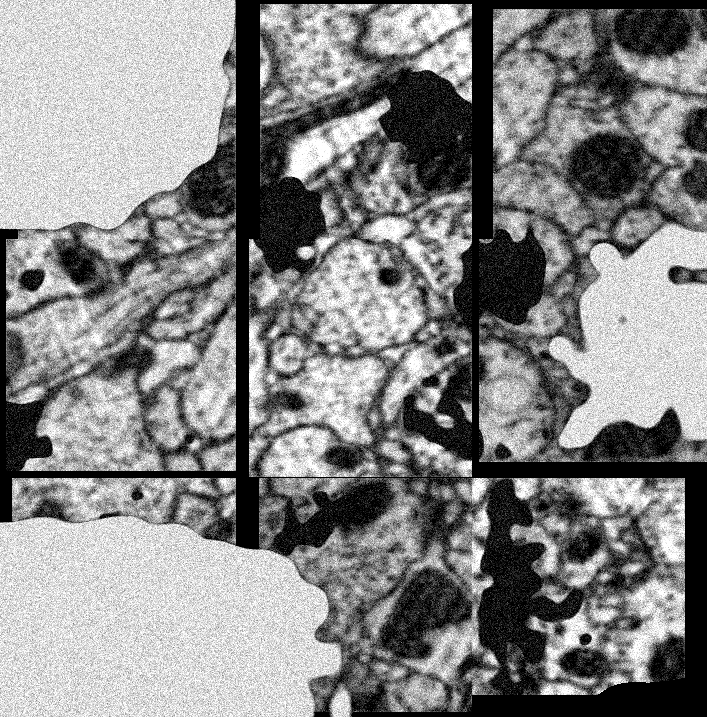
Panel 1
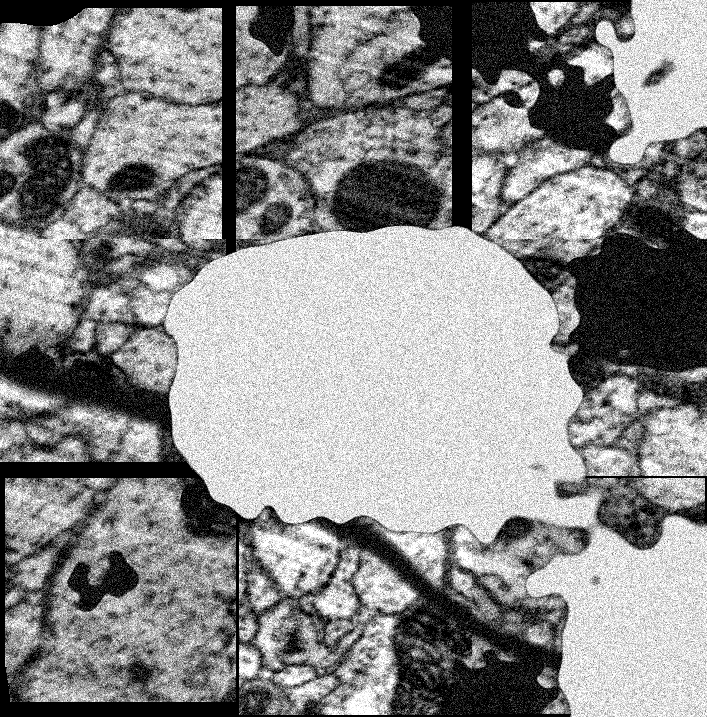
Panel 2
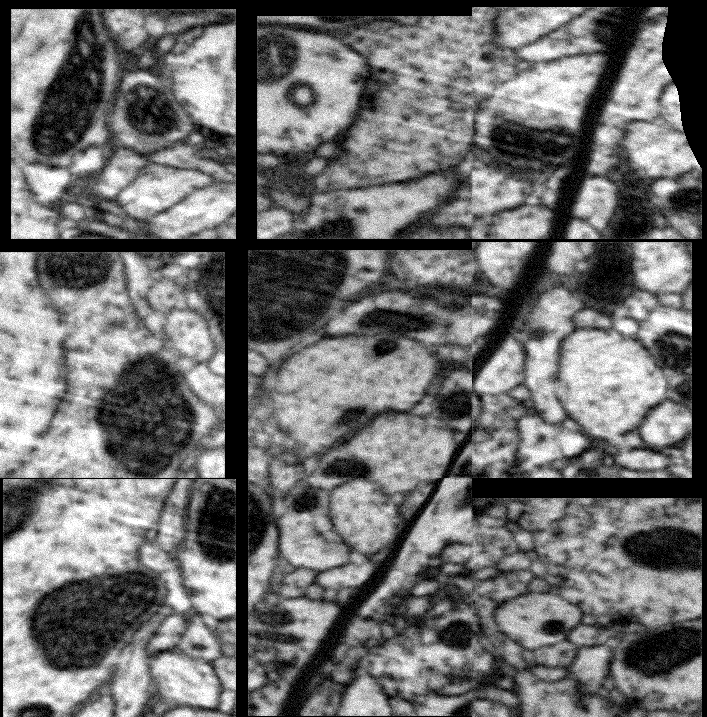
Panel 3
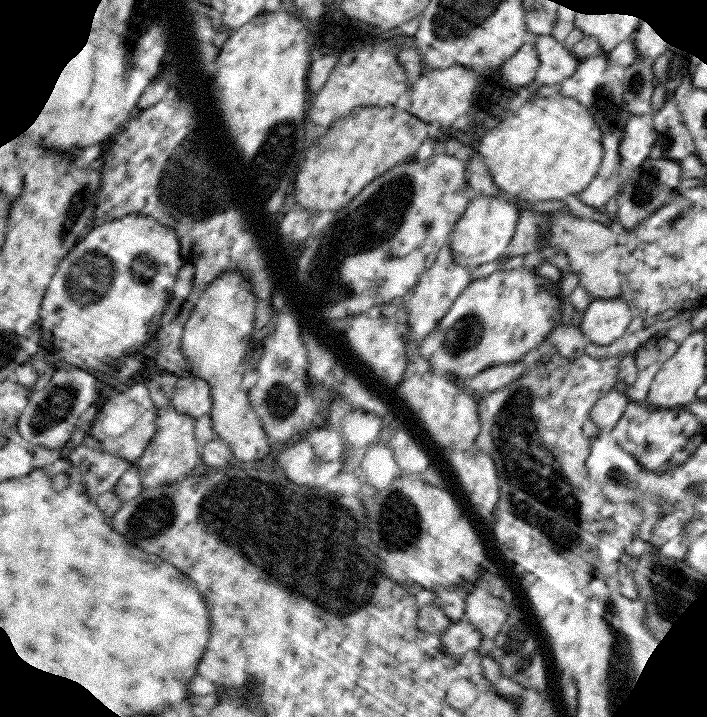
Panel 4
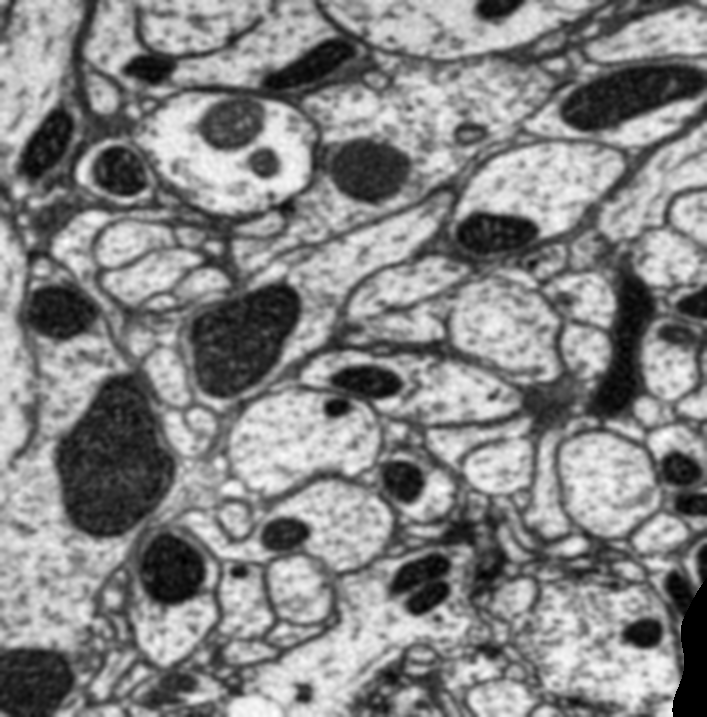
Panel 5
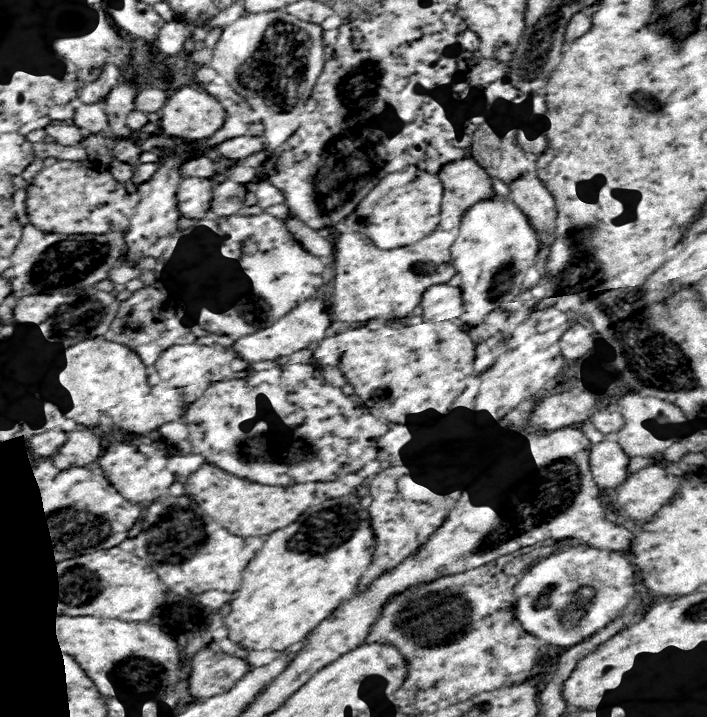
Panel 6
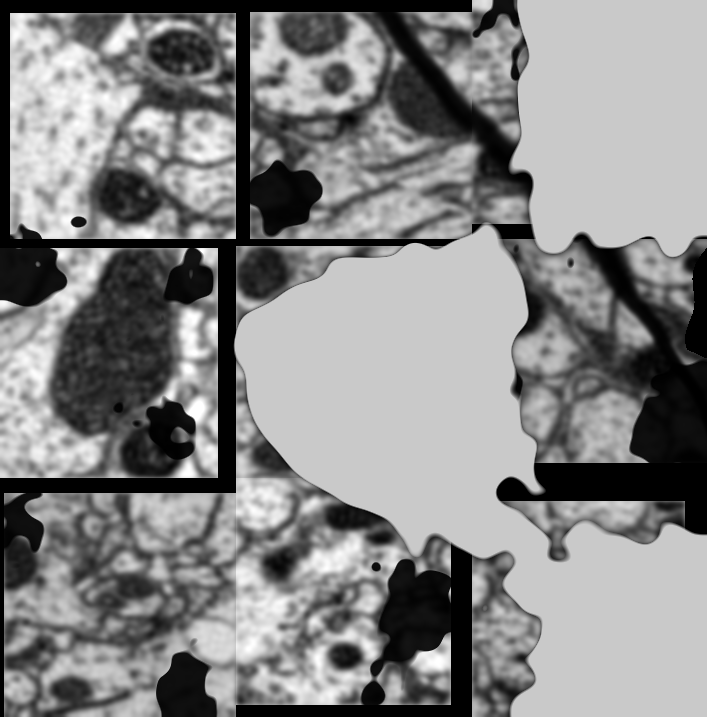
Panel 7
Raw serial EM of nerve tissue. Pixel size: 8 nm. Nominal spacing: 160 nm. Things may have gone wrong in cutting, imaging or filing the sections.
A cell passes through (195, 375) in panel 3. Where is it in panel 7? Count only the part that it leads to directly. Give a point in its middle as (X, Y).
(190, 320)

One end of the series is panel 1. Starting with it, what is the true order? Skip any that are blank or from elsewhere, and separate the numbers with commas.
1, 6, 2, 4, 7, 5, 3

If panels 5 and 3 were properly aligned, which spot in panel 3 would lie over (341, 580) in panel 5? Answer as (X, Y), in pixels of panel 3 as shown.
(400, 498)

